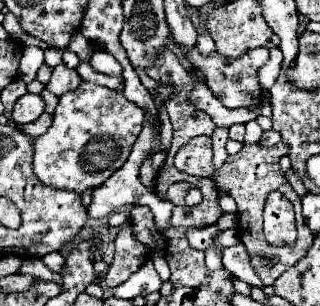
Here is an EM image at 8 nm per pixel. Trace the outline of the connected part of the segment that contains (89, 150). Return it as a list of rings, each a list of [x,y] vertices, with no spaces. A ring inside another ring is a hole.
[[[82,83],[76,91],[60,97],[52,125],[32,141],[34,175],[48,187],[70,189],[78,195],[86,189],[96,189],[126,163],[142,121],[144,111],[130,103],[122,91]]]

